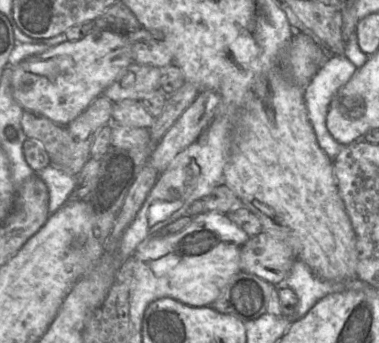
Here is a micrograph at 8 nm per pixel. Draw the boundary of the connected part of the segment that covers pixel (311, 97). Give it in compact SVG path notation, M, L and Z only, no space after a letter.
M329 54L326 63L320 67L310 83L304 87L304 101L309 121L314 129L318 145L331 160L338 155L344 145L340 145L328 131L326 126L327 113L338 89L351 79L356 70L357 68L344 55Z

